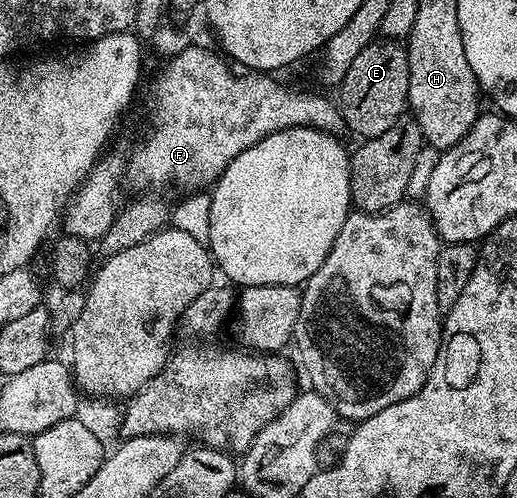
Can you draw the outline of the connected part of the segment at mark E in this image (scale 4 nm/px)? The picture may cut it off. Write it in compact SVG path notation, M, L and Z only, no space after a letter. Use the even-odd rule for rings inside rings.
M373 40L358 52L338 85L338 109L343 125L349 126L360 140L382 136L382 132L394 128L396 121L405 117L409 84L407 49L396 40Z

